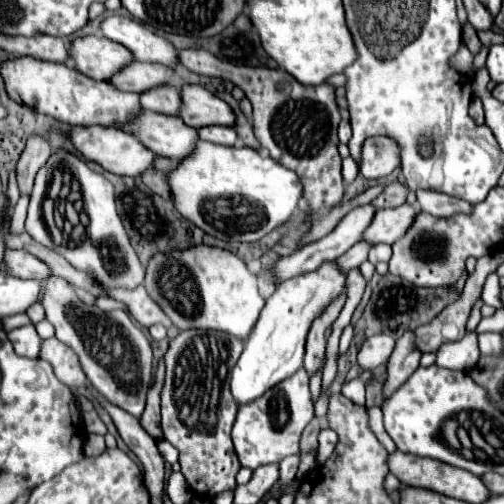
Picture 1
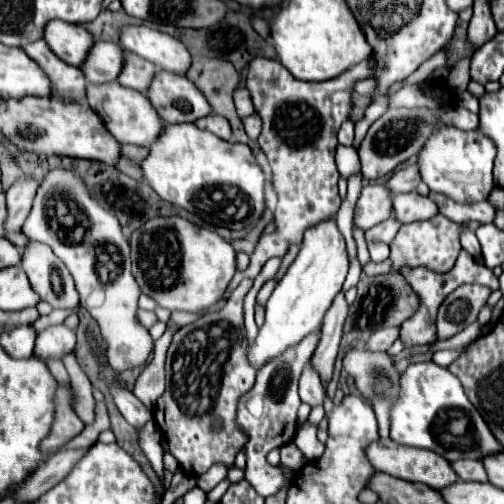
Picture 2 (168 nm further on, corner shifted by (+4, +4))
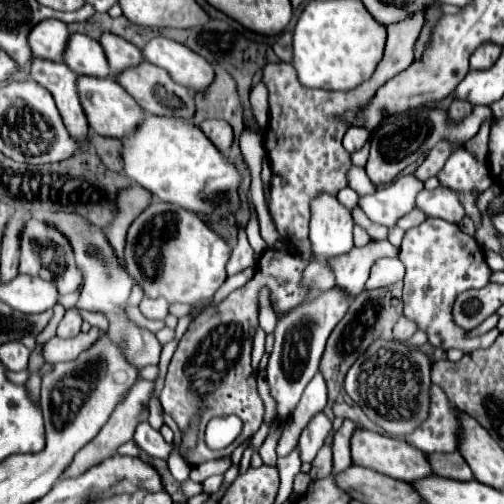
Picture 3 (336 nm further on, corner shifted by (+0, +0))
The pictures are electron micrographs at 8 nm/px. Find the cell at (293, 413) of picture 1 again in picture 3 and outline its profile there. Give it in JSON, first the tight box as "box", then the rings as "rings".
{"box":[267,285,351,417],"rings":[[[335,285],[333,289],[329,289],[329,293],[321,293],[321,297],[313,297],[313,301],[305,301],[277,319],[275,347],[267,365],[267,379],[269,379],[271,395],[277,401],[279,417],[289,417],[297,407],[305,385],[319,371],[319,359],[323,355],[327,337],[347,313],[349,303],[351,297],[345,297],[345,293],[341,293],[341,289],[337,289]]]}

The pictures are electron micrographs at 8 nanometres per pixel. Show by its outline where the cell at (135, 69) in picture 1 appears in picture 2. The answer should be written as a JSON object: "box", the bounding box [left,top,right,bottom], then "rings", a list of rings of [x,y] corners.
{"box":[83,41,125,85],"rings":[[[97,41],[89,51],[89,57],[83,65],[83,73],[89,83],[103,85],[117,81],[123,65],[125,65],[125,51],[121,49],[119,43]]]}

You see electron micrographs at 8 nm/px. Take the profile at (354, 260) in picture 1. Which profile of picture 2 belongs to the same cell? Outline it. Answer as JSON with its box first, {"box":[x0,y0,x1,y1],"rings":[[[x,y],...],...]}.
{"box":[365,217,399,243],"rings":[[[389,217],[387,221],[383,221],[383,223],[379,223],[379,225],[371,227],[371,229],[367,229],[367,231],[365,231],[365,241],[367,241],[367,243],[371,243],[371,241],[391,243],[393,237],[397,235],[397,231],[399,231],[399,223]]]}

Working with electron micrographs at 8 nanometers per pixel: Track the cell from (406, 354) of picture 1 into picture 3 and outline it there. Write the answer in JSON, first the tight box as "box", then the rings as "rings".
{"box":[399,219,497,353],"rings":[[[427,219],[419,227],[409,229],[403,237],[399,259],[405,265],[403,315],[413,319],[419,325],[419,329],[429,335],[429,343],[443,349],[455,347],[463,353],[471,353],[475,349],[489,347],[497,339],[497,328],[483,335],[469,337],[468,332],[455,325],[451,317],[455,297],[463,291],[485,287],[491,275],[481,245],[473,237],[465,235],[459,229],[459,225],[443,219]]]}

